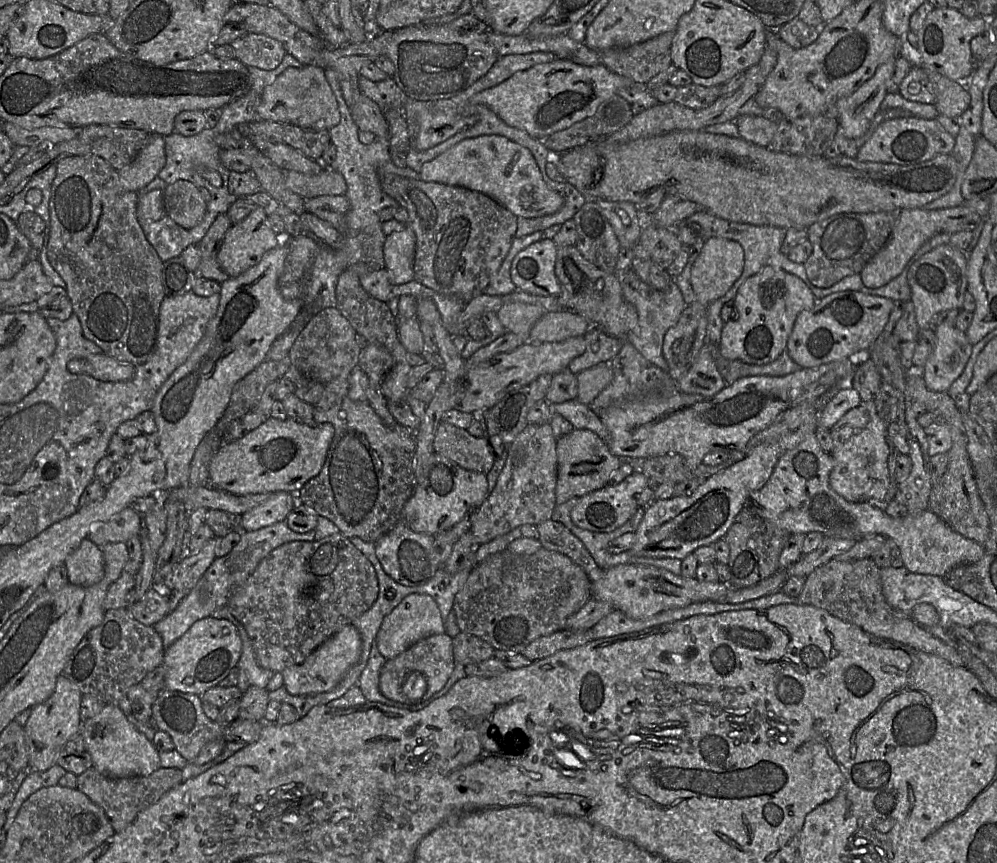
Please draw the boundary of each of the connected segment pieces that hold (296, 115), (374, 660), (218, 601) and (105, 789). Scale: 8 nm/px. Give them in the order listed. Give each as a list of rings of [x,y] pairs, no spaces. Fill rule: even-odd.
[[[316,65],[285,69],[272,84],[265,87],[256,111],[258,119],[304,128],[331,129],[340,122],[338,103],[325,77],[325,69]]]
[[[375,640],[372,644],[369,659],[365,669],[362,671],[357,686],[362,691],[367,702],[378,702],[387,706],[409,709],[409,707],[423,708],[423,705],[408,706],[386,698],[379,689],[380,670],[386,659],[378,650]]]
[[[285,521],[255,531],[238,529],[240,541],[233,549],[222,557],[216,557],[197,584],[179,602],[175,610],[169,612],[164,619],[153,625],[154,630],[161,636],[164,648],[171,646],[179,639],[191,625],[204,617],[211,616],[212,612],[228,605],[228,599],[233,589],[245,582],[253,573],[258,564],[274,549],[292,541],[313,541],[314,530],[307,533],[297,533],[291,530]]]
[[[91,767],[77,776],[77,789],[92,802],[101,807],[115,832],[130,825],[143,810],[157,803],[173,787],[182,783],[182,770],[177,768],[159,768],[148,776],[129,776],[112,778]]]

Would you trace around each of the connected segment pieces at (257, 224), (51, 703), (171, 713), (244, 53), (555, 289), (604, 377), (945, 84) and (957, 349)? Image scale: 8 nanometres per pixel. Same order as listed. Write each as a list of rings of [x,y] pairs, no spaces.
[[[256,206],[242,221],[226,232],[216,259],[230,278],[237,277],[256,265],[263,254],[282,244],[270,228],[264,209]]]
[[[60,674],[53,694],[44,702],[32,707],[32,712],[25,723],[24,733],[28,750],[28,767],[31,771],[46,771],[56,764],[66,742],[80,734],[80,704],[82,693],[79,688]]]
[[[161,690],[151,708],[155,728],[168,733],[174,742],[175,749],[189,762],[197,757],[208,742],[224,739],[226,742],[238,741],[248,745],[259,739],[263,728],[260,721],[240,719],[236,719],[227,726],[221,726],[205,715],[202,700],[198,695],[180,691]]]
[[[247,33],[231,44],[235,58],[247,67],[273,70],[286,54],[284,47],[277,40],[264,34]]]
[[[551,238],[536,241],[518,252],[510,268],[516,288],[534,295],[558,296],[561,284],[555,275],[557,249]]]
[[[600,362],[576,374],[577,397],[582,404],[589,405],[612,381],[613,370],[610,362]]]
[[[925,69],[934,88],[937,111],[947,117],[960,117],[970,105],[971,97],[966,85]]]
[[[949,323],[937,325],[934,334],[934,348],[922,369],[922,376],[930,391],[948,392],[963,373],[973,345],[965,332]]]

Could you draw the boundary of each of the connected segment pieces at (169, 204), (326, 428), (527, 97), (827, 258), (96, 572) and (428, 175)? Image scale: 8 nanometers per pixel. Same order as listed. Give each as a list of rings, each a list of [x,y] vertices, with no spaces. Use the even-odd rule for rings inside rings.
[[[178,180],[166,185],[162,193],[164,210],[177,225],[191,229],[202,221],[207,203],[191,182]]]
[[[267,418],[259,427],[242,438],[220,447],[209,463],[209,484],[238,496],[278,491],[297,494],[305,483],[320,472],[333,436],[334,427],[330,423],[309,426],[288,418],[284,420]]]
[[[556,59],[515,72],[502,83],[474,94],[469,103],[485,105],[507,125],[544,140],[593,115],[601,103],[632,84],[636,83],[602,64],[585,66]]]
[[[898,212],[839,213],[839,214],[835,214],[835,215],[831,216],[831,217],[828,217],[826,219],[815,222],[815,223],[811,224],[809,227],[807,227],[807,237],[806,238],[811,242],[812,252],[811,252],[811,255],[808,257],[808,259],[804,262],[803,265],[804,265],[806,274],[808,276],[808,279],[810,280],[810,282],[818,288],[829,288],[847,276],[851,276],[854,274],[860,274],[861,271],[863,270],[864,266],[867,264],[867,262],[874,255],[876,255],[883,248],[883,246],[887,243],[888,239],[891,236],[893,228],[895,226],[895,223],[897,220],[897,215],[898,215]]]
[[[83,539],[79,547],[65,560],[69,583],[83,587],[92,586],[104,577],[104,557],[97,545]]]
[[[483,135],[460,141],[433,160],[425,162],[420,171],[420,179],[481,192],[504,206],[516,217],[536,218],[553,214],[564,204],[562,195],[551,190],[544,182],[530,150],[499,135]]]

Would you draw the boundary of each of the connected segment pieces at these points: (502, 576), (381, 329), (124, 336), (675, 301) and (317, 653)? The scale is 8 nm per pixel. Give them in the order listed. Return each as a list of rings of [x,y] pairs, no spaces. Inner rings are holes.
[[[541,547],[533,554],[515,554],[508,550],[488,555],[471,570],[453,603],[458,627],[489,643],[495,650],[520,652],[535,639],[548,636],[566,626],[570,616],[578,612],[592,597],[592,581],[569,557]]]
[[[345,270],[340,275],[336,286],[336,301],[336,308],[348,320],[356,334],[369,343],[383,345],[393,356],[395,362],[405,362],[411,367],[424,363],[421,355],[410,353],[403,347],[397,334],[397,320],[388,304],[369,295],[361,286],[357,273]]]
[[[86,154],[64,158],[57,163],[51,186],[47,246],[48,261],[66,284],[67,296],[84,337],[99,346],[107,356],[135,367],[145,363],[156,348],[159,309],[166,297],[161,282],[163,262],[139,225],[137,201],[138,194],[127,190],[118,172],[101,157]]]
[[[673,278],[666,290],[652,290],[649,295],[640,294],[625,281],[621,285],[624,298],[636,308],[638,313],[638,324],[628,333],[626,340],[633,344],[646,360],[667,371],[668,365],[663,356],[664,337],[666,332],[677,323],[686,307],[679,288]]]
[[[345,625],[333,636],[317,647],[301,664],[290,666],[280,672],[284,687],[295,696],[305,696],[327,692],[334,689],[343,679],[348,670],[360,659],[362,639],[357,628]]]

